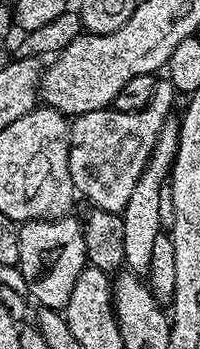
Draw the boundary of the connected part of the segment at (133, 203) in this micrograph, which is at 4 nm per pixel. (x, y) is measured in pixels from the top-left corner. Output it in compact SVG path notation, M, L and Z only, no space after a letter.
M170 119L163 123L163 131L159 131L159 139L151 151L151 159L143 175L139 175L139 183L135 183L135 191L131 191L131 199L127 201L127 207L120 213L123 219L124 268L138 275L148 274L155 239L163 236L163 226L159 219L159 195L167 187L173 171L179 147L180 130L180 120Z

